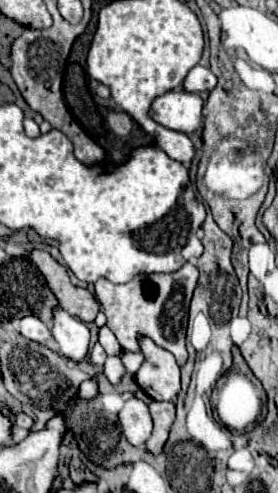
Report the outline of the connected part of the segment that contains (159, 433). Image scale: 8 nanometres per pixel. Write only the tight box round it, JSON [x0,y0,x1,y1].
[145,402,175,454]

